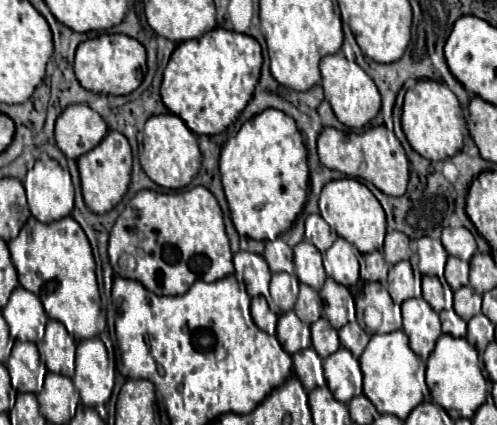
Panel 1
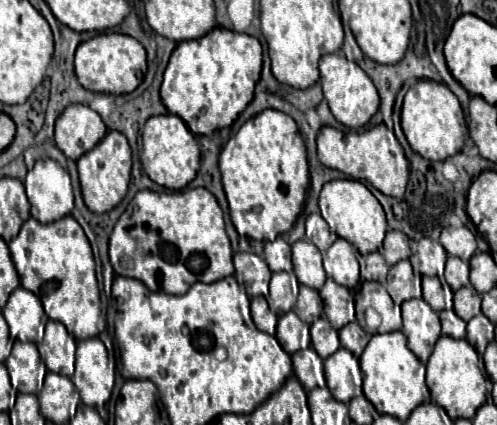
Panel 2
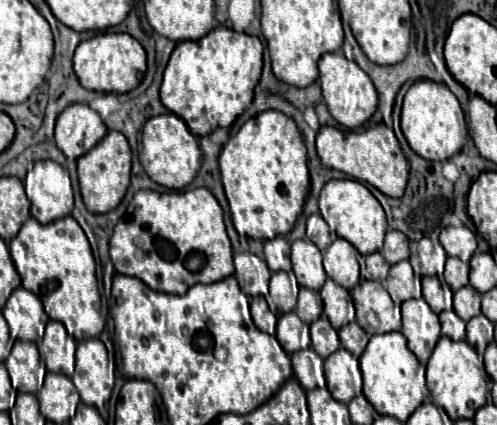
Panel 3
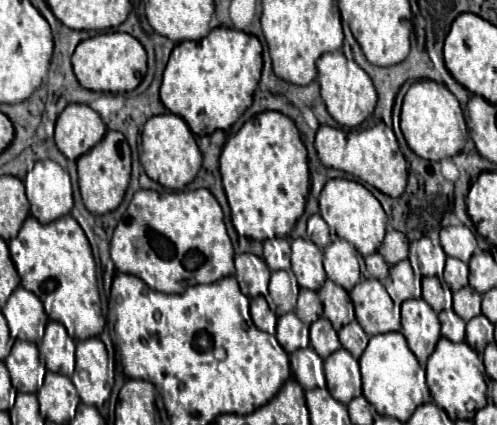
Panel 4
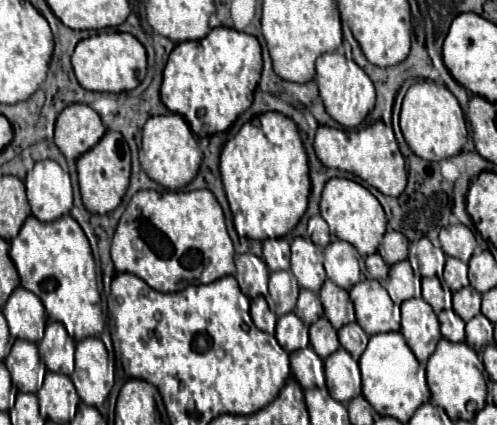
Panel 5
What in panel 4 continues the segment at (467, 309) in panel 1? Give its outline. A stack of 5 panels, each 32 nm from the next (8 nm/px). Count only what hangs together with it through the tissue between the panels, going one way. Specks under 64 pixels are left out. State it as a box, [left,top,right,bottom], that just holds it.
[454,286,480,322]

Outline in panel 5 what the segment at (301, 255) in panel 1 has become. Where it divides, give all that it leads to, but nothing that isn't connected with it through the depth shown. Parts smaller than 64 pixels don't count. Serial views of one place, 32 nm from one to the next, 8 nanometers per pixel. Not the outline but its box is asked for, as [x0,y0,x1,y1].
[292,238,326,292]

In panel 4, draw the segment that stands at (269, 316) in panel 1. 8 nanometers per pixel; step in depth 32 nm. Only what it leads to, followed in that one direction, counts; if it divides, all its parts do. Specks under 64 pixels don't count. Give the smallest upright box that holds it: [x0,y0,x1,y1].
[250,296,276,334]

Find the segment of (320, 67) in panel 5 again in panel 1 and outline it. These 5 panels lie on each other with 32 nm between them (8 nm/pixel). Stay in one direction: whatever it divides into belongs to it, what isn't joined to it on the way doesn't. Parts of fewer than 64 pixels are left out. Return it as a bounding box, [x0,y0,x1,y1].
[320,52,380,128]

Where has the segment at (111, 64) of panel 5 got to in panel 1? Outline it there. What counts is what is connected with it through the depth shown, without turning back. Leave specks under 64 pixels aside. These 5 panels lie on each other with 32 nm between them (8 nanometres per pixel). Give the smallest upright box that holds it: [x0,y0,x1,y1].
[74,34,146,96]

